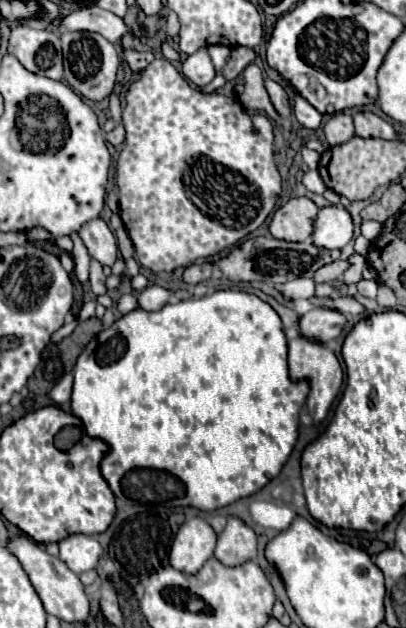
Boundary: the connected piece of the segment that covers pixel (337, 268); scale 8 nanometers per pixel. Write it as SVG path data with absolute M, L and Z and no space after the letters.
M337 260L337 262L331 262L331 264L321 266L321 268L315 272L313 280L315 280L315 282L331 282L331 280L339 278L341 274L343 274L343 260Z

